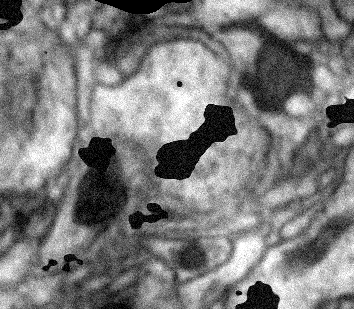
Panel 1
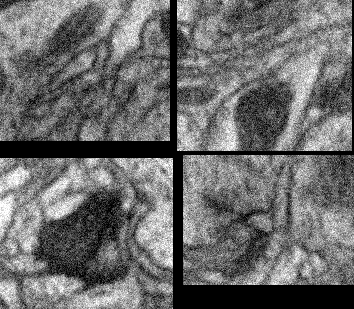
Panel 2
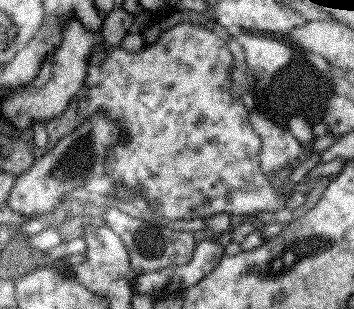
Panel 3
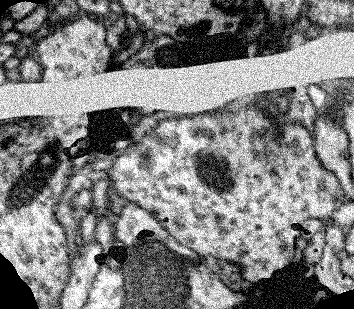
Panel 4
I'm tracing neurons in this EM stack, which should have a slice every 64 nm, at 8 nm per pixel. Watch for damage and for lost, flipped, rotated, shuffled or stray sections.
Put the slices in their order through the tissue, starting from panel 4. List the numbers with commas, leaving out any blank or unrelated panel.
4, 3, 1, 2

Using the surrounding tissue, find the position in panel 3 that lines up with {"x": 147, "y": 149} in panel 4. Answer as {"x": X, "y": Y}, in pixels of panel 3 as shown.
{"x": 212, "y": 208}

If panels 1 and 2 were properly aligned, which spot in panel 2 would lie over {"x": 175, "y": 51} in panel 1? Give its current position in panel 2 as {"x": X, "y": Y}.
{"x": 194, "y": 237}

